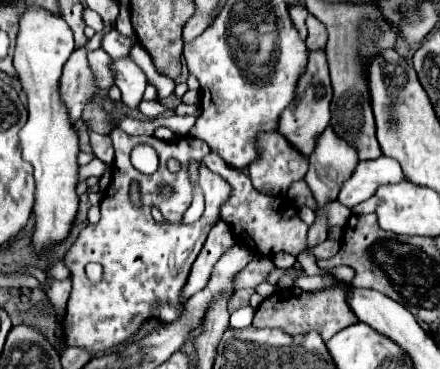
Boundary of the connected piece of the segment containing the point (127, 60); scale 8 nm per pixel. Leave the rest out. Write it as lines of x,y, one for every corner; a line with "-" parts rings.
129,54
123,56
123,58
113,58
111,64
109,64
109,70
113,74
115,86
123,94
121,102
127,108
137,108
137,104
141,102
143,92
147,88
145,72
135,64
135,60

